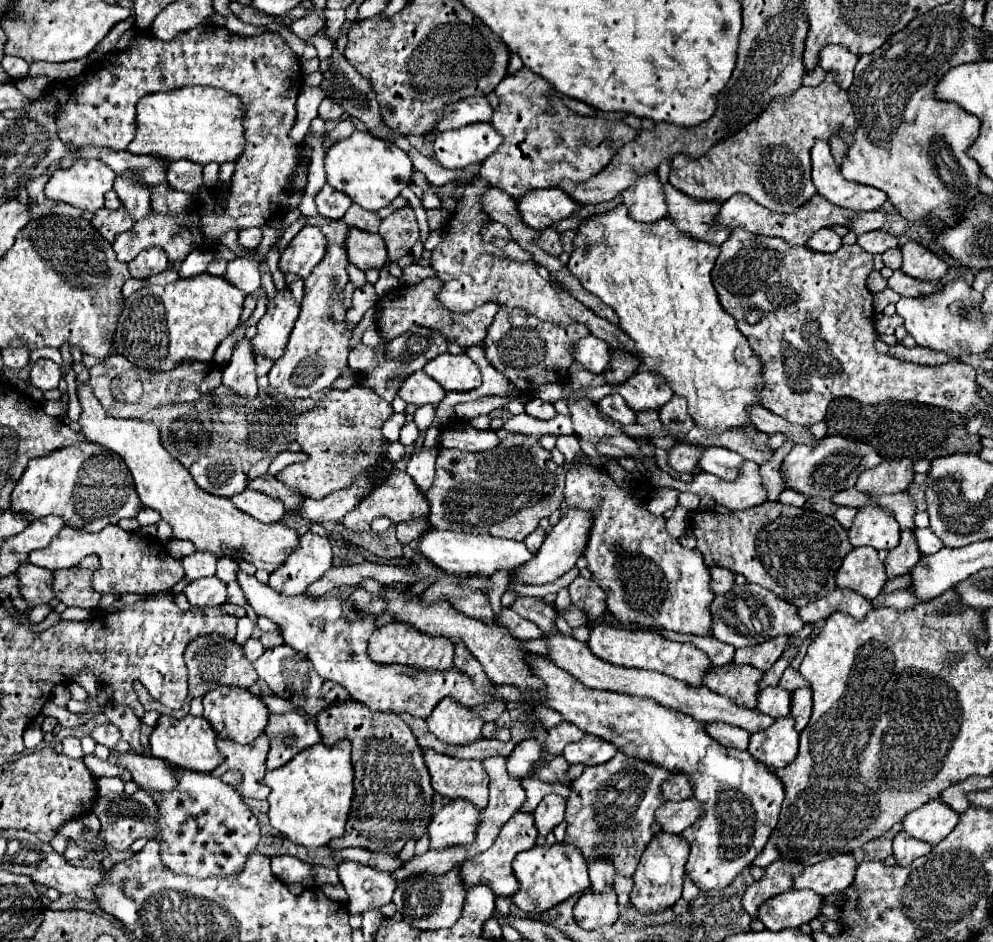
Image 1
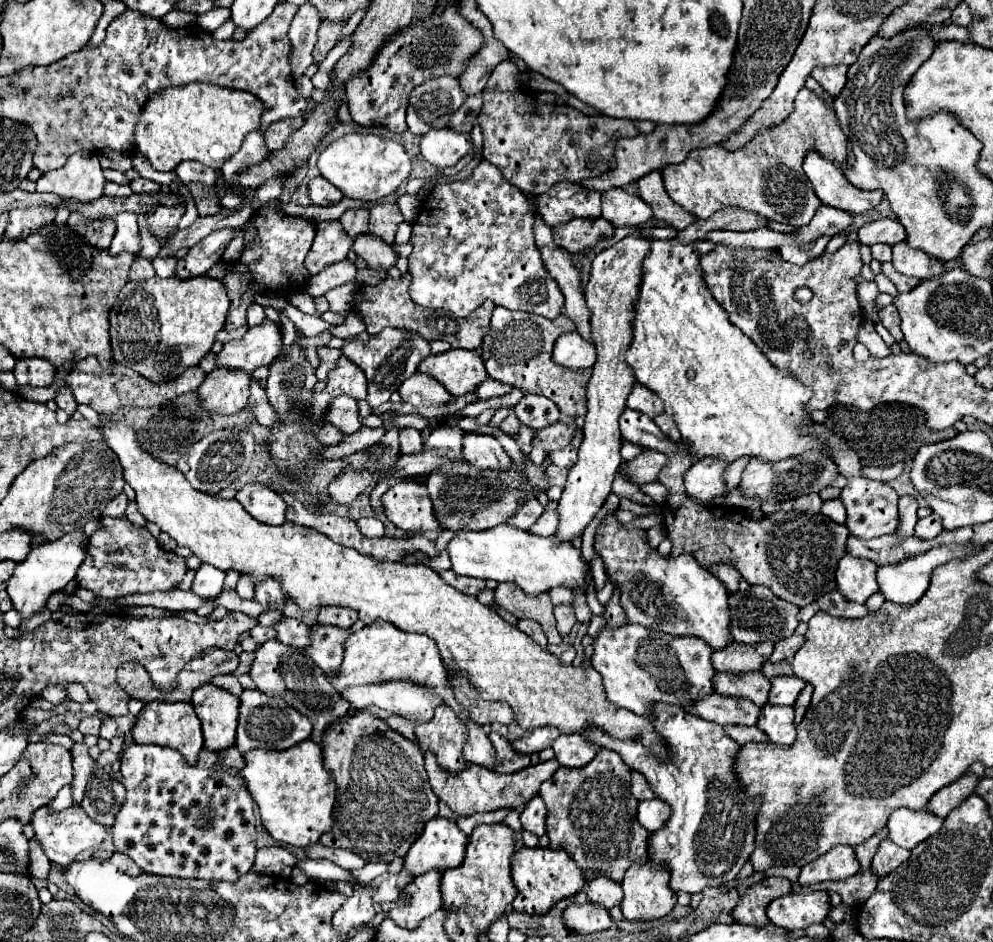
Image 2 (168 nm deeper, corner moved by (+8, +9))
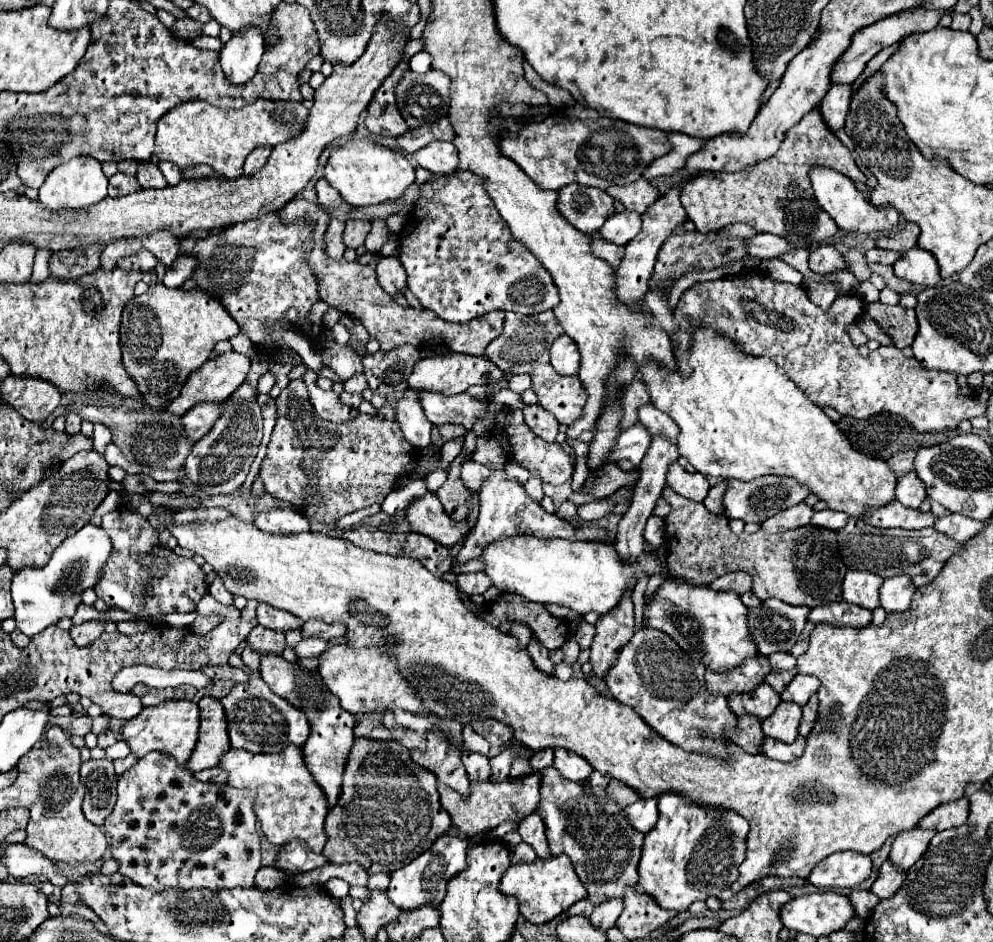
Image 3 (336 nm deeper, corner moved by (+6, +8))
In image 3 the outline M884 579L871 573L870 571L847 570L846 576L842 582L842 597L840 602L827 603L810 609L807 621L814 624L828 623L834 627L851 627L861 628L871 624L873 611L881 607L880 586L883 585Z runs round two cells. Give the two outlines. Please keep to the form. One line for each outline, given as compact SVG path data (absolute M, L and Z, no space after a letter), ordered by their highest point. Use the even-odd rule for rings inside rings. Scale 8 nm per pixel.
M847 570L842 582L843 601L873 612L877 607L881 607L879 592L883 582L884 579L876 573Z
M841 600L810 609L807 621L814 624L828 623L834 627L861 628L871 624L873 612L860 605Z

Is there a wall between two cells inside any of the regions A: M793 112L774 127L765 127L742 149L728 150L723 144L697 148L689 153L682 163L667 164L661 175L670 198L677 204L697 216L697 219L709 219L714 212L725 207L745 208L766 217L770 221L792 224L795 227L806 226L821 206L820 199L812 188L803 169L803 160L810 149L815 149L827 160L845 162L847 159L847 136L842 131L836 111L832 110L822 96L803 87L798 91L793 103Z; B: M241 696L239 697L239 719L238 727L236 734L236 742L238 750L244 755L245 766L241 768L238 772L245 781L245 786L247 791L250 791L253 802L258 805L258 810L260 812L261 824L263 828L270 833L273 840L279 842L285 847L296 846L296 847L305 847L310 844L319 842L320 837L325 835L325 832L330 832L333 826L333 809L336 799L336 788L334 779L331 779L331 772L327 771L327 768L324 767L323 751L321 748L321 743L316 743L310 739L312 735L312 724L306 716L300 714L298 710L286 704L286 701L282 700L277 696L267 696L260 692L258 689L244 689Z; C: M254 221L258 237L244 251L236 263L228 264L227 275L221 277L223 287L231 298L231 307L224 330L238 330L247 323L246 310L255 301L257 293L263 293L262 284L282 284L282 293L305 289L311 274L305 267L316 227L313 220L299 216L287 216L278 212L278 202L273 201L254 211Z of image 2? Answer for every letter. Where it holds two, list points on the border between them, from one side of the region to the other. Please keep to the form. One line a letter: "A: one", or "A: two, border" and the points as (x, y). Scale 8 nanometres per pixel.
A: one
B: two, border (309, 738), (307, 737), (286, 749), (256, 748), (249, 749), (243, 754)
C: one

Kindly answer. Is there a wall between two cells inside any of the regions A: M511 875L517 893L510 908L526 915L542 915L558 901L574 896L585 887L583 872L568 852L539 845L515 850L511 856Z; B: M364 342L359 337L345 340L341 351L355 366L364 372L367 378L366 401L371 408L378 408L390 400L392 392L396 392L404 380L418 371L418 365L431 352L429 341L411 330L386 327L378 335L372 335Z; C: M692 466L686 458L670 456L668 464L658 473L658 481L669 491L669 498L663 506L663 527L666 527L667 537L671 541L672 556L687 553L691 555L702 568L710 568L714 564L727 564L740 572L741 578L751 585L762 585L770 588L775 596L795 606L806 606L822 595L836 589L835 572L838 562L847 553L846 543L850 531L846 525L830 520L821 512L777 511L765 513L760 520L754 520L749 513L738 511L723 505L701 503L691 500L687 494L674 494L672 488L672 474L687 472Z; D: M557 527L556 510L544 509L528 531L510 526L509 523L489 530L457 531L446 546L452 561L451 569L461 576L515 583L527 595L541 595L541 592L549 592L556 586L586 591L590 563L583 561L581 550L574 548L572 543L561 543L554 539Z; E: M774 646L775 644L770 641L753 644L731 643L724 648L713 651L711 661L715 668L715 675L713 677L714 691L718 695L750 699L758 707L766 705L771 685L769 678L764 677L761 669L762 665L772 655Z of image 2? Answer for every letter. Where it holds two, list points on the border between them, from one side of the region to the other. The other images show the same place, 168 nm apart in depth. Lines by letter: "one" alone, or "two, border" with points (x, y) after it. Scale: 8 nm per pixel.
A: one
B: one
C: one
D: two, border (526, 531), (540, 536), (553, 537)
E: two, border (715, 671), (729, 671), (735, 674), (742, 671), (760, 671)

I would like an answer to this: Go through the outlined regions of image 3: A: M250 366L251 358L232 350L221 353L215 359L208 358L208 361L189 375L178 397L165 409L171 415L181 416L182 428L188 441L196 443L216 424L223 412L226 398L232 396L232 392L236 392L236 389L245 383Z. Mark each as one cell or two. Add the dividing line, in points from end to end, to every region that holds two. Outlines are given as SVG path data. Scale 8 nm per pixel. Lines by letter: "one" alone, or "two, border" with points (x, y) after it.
A: two, border (223, 403), (201, 402), (192, 406), (181, 416)

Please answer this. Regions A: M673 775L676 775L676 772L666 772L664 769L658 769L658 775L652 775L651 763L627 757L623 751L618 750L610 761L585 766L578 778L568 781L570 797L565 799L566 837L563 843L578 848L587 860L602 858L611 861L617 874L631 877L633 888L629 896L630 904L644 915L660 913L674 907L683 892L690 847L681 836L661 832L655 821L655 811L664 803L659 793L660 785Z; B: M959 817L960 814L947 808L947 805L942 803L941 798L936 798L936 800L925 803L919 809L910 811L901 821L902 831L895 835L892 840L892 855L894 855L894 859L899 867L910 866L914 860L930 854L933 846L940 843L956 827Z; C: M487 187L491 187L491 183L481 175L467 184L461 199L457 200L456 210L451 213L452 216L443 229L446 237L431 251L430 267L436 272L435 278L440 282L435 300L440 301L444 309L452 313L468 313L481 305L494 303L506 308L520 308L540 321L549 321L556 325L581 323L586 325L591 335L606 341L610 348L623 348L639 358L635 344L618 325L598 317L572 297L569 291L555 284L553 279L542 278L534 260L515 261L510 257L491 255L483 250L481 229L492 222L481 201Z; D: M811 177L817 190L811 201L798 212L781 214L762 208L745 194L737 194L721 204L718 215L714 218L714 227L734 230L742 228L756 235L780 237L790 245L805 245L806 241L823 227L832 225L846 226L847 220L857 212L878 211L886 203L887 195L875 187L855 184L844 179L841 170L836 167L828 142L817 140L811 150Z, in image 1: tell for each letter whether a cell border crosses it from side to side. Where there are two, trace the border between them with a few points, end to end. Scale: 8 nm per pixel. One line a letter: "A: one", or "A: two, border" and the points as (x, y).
A: two, border (660, 832), (641, 853), (632, 877)
B: two, border (902, 831), (917, 840), (932, 846)
C: one
D: two, border (817, 194), (819, 193), (832, 204), (856, 212)

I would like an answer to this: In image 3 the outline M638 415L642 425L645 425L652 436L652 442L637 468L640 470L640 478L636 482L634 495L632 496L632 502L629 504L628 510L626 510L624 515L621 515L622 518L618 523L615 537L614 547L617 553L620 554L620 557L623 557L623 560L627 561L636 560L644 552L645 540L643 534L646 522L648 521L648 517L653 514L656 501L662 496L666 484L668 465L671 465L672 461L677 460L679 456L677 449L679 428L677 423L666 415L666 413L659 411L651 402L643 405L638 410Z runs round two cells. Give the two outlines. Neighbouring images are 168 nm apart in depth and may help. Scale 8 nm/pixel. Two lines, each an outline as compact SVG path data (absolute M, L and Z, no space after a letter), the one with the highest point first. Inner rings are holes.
M650 402L647 405L643 405L638 410L638 415L642 425L645 425L651 436L660 435L673 442L673 444L677 444L679 434L677 423L666 413L659 411L654 404Z
M660 435L652 436L651 445L637 468L640 470L640 478L636 482L632 502L629 504L626 513L621 515L622 518L618 523L614 547L617 553L620 554L620 557L623 557L623 560L636 560L644 552L645 540L643 534L646 522L648 517L653 514L656 501L662 496L666 484L668 465L671 465L672 461L677 460L678 456L677 444L673 444L673 442Z

